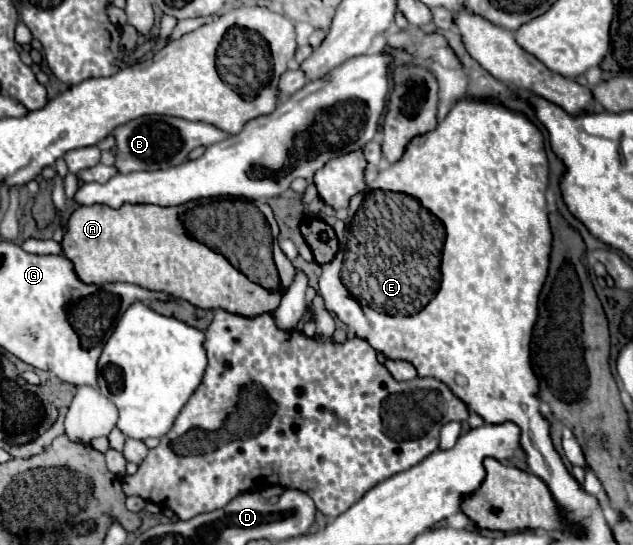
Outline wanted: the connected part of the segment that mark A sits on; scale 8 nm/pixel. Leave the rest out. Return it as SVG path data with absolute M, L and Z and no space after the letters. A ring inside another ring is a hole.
M191 201L180 207L130 205L130 203L124 203L118 209L112 209L108 205L78 207L70 215L68 231L62 239L64 255L74 263L76 275L84 283L104 285L104 283L114 283L114 281L126 281L126 283L140 285L144 289L160 291L176 299L190 301L192 305L200 309L222 309L240 317L258 317L262 313L274 313L282 299L280 291L272 293L252 283L226 257L220 257L220 253L208 249L204 243L196 241L194 237L188 237L188 231L184 229L184 221L180 219L180 215L195 206L197 206L197 201Z

